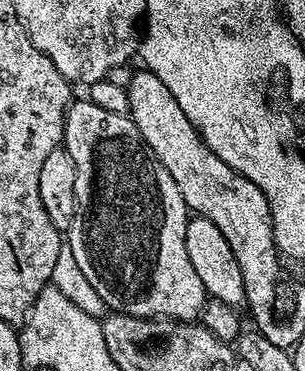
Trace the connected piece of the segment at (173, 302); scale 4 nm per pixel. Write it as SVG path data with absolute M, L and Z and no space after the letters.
M88 100L74 101L65 114L63 149L75 164L75 220L67 242L80 271L110 311L136 318L191 322L200 319L207 295L187 256L187 224L191 211L171 180L171 172L159 164L128 114L116 114Z

